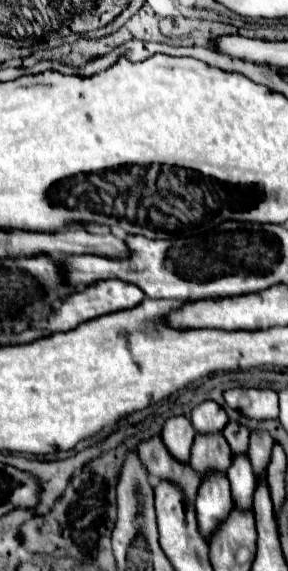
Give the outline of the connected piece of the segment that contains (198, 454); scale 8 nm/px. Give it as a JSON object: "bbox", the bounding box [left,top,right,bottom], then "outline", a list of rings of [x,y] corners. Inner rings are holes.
{"bbox":[190,434,232,478],"outline":[[[196,434],[190,466],[194,472],[198,472],[200,478],[206,478],[212,472],[226,474],[232,464],[232,452],[228,448],[228,442],[224,436],[200,436]]]}

